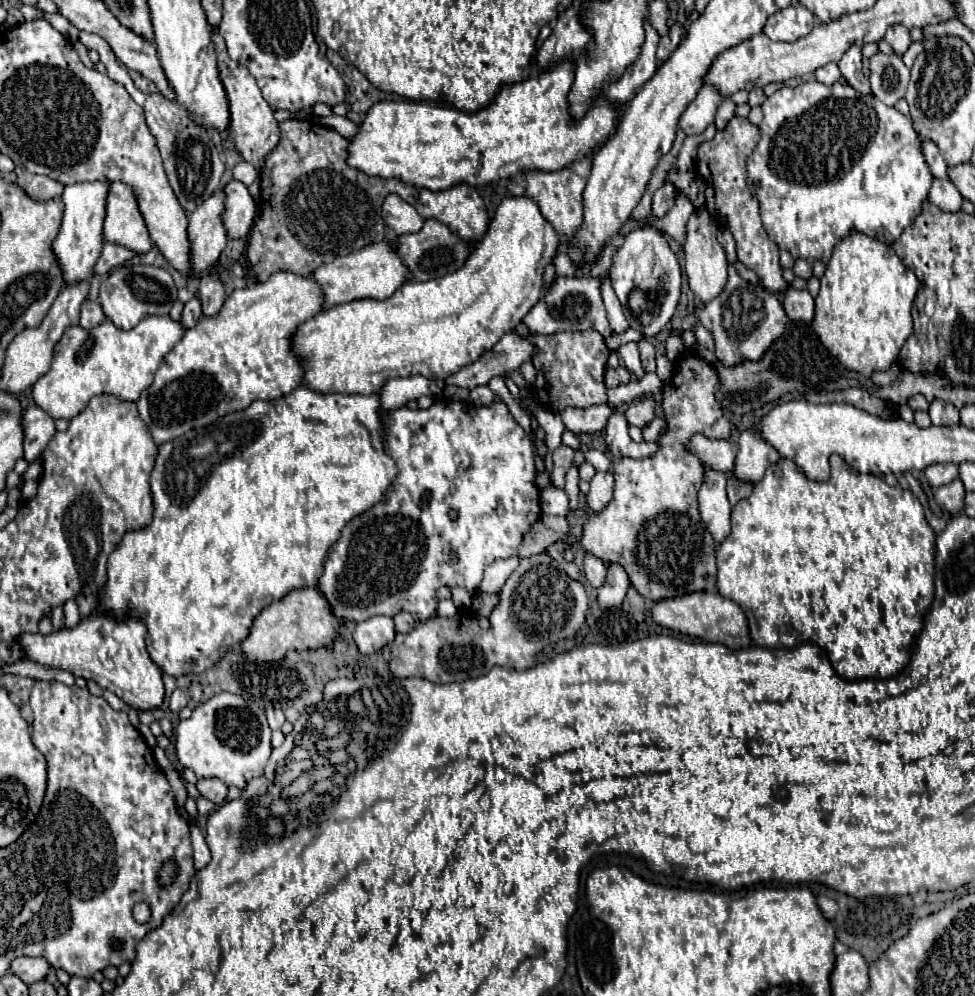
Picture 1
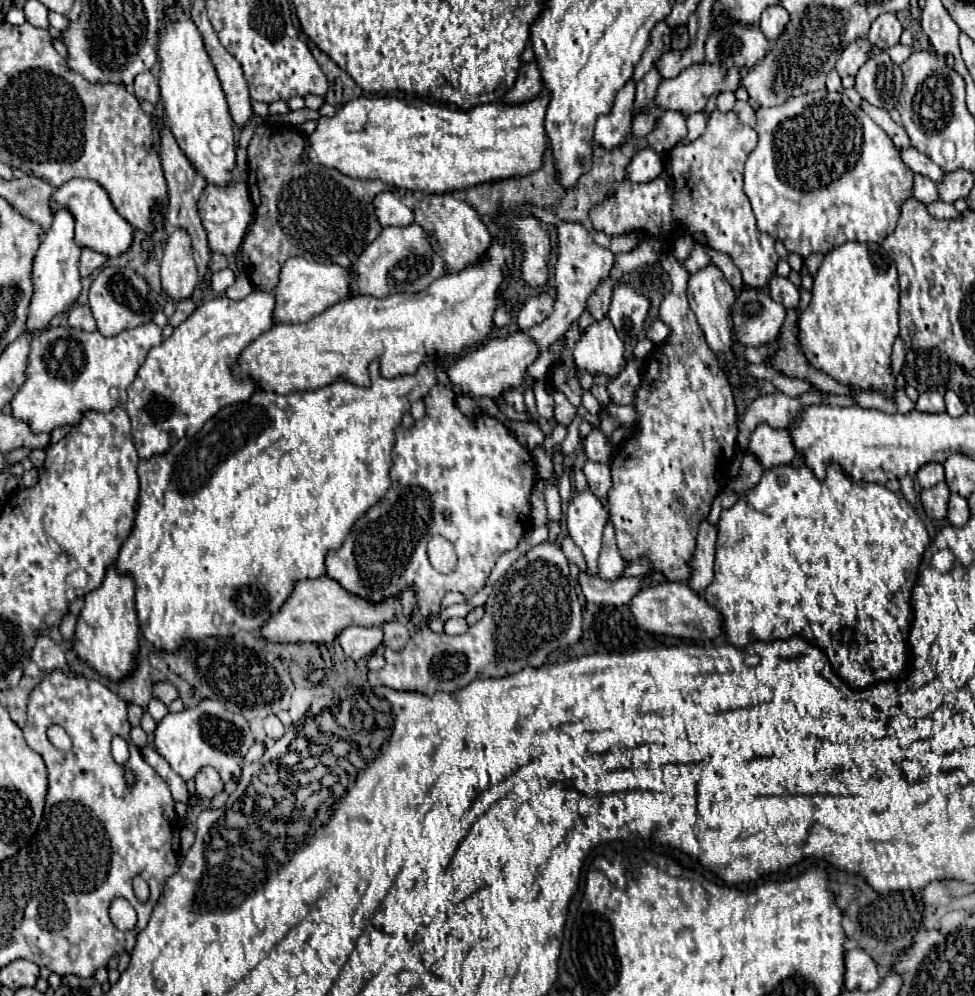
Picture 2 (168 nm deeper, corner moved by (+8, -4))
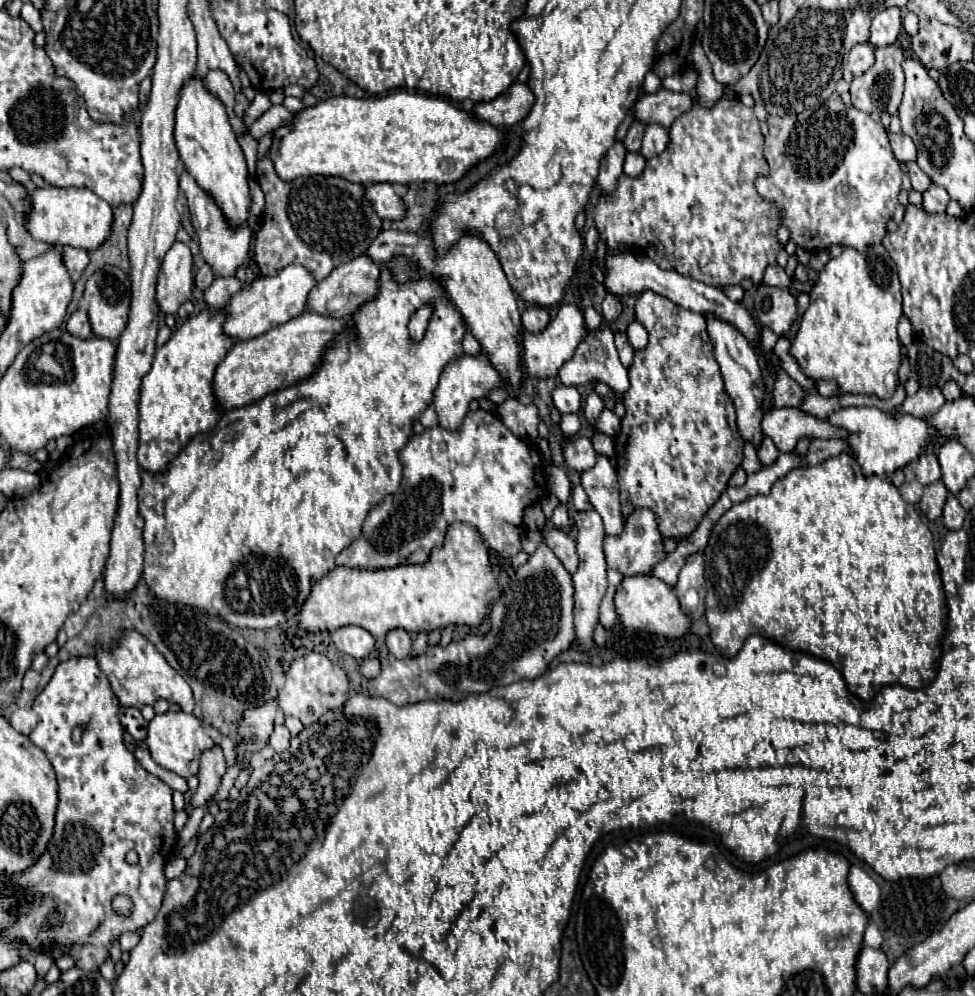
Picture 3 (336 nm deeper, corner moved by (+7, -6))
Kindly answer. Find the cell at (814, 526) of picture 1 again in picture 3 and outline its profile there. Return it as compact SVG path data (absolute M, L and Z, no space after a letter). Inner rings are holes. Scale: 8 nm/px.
M842 452L840 456L830 458L830 460L826 460L826 462L822 462L822 464L816 464L816 466L800 466L800 468L790 470L784 478L778 478L778 480L772 484L772 488L770 488L770 492L768 492L766 496L756 494L756 496L752 496L752 498L748 498L748 500L744 500L744 502L740 502L740 504L734 504L734 506L732 506L728 512L724 512L724 514L720 516L720 520L712 526L712 534L710 534L708 544L706 544L706 548L704 548L704 576L706 576L706 588L708 588L708 594L706 594L706 620L708 620L708 624L710 624L710 640L712 640L714 646L716 646L724 656L728 656L728 658L732 658L732 656L736 656L736 654L740 652L744 640L746 640L750 634L758 634L758 636L768 638L768 640L772 640L772 642L776 642L776 644L780 644L780 646L784 646L784 648L788 646L788 650L804 652L804 654L810 654L810 656L814 656L814 658L826 660L826 662L830 662L830 664L844 676L848 690L850 690L854 696L862 698L862 700L872 700L884 686L892 686L892 684L918 690L918 688L928 686L928 684L932 682L932 678L936 676L936 668L938 668L938 660L940 660L940 652L942 652L942 642L944 642L944 636L946 636L946 596L944 596L942 576L940 576L938 570L940 570L940 568L938 568L938 562L936 562L936 550L934 550L932 532L930 532L928 526L922 522L922 518L920 518L920 514L916 512L916 508L902 500L898 488L890 482L890 478L882 478L882 476L870 476L870 478L866 478L866 476L862 474L860 464L858 464L848 452Z

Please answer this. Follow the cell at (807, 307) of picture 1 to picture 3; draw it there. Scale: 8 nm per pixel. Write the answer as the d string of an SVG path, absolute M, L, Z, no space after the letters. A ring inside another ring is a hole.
M778 264L766 268L766 272L764 272L764 282L766 282L768 286L782 286L782 288L790 288L790 284L792 284L790 278L786 276L784 268L780 268Z

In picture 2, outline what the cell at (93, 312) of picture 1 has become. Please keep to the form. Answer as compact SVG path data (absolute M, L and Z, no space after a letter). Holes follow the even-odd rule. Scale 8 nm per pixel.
M75 304L69 310L69 326L71 328L79 328L79 330L87 330L87 332L97 330L95 328L95 318L91 314L91 308L89 306L81 306L81 304Z

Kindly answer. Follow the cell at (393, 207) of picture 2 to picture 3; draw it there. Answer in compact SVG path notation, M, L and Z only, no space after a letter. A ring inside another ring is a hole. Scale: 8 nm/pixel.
M376 182L366 186L366 198L382 220L400 220L404 216L404 202L392 190L388 182Z

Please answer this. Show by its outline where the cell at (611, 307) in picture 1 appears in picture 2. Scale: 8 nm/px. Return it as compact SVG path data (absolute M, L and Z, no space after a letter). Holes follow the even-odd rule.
M607 316L585 330L583 342L577 344L573 356L583 372L595 372L607 376L617 376L617 372L621 372L623 342L617 336Z

